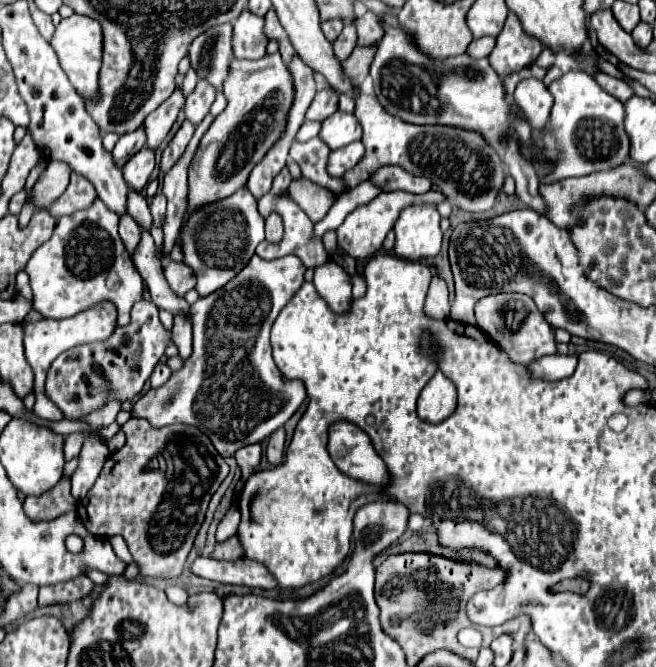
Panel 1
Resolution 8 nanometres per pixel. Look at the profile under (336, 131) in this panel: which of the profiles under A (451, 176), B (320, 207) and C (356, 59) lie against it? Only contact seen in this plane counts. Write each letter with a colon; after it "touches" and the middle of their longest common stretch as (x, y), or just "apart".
A: touches (359, 124)
B: apart
C: apart

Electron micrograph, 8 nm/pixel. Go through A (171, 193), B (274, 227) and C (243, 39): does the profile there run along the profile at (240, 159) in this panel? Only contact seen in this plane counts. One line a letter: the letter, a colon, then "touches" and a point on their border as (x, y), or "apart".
A: touches (190, 164)
B: apart
C: touches (250, 59)

